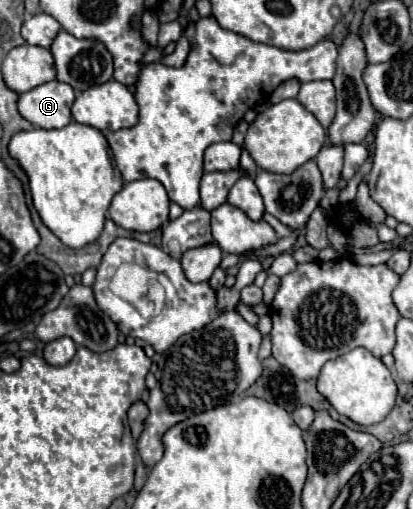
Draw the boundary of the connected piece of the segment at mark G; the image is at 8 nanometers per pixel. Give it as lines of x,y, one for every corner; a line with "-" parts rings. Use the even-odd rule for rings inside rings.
52,80
20,94
18,112
38,128
64,128
72,120
72,104
72,86

